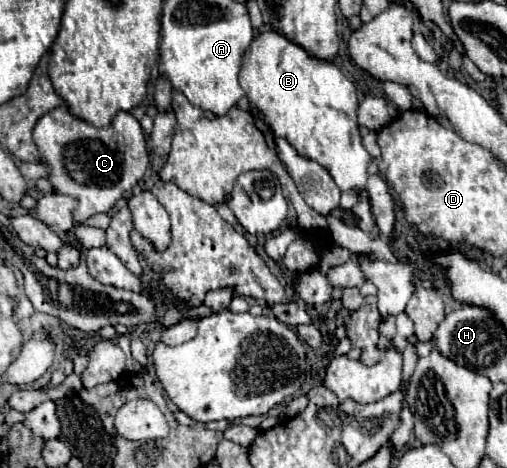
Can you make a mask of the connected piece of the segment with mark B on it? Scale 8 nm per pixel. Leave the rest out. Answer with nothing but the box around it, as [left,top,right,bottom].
[239,25,395,243]

